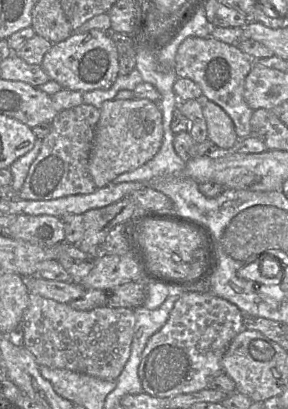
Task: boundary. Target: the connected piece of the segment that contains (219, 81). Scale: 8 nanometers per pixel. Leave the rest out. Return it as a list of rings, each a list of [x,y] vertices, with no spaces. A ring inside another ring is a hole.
[[[188,37],[176,54],[177,78],[188,78],[202,90],[204,97],[220,106],[232,120],[238,139],[251,134],[250,120],[254,111],[244,99],[245,80],[254,65],[254,60],[238,46],[210,38]]]

